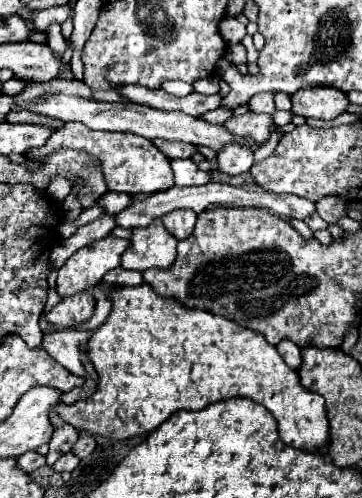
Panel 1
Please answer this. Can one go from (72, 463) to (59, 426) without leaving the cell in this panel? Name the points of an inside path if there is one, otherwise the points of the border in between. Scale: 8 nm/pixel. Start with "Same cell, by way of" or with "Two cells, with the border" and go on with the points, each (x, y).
Two cells, with the border (53, 467), (56, 464), (56, 461), (60, 460), (60, 457), (63, 457), (66, 453), (71, 452)

